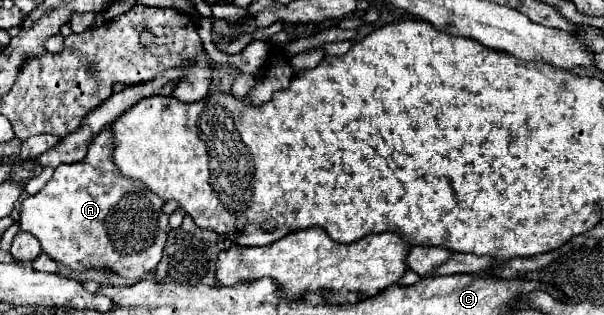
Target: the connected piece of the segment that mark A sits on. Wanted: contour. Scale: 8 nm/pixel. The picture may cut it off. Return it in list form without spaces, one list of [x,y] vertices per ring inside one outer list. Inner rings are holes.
[[[102,129],[92,139],[84,161],[56,167],[52,181],[48,181],[48,185],[36,195],[24,199],[18,225],[22,231],[36,235],[44,253],[48,253],[54,261],[68,265],[76,273],[86,267],[112,267],[112,271],[120,277],[140,279],[144,273],[156,269],[170,233],[168,215],[162,211],[164,203],[166,201],[154,195],[144,183],[132,181],[116,169],[112,161],[112,133],[110,129]]]

